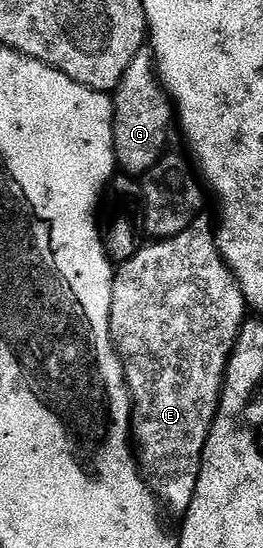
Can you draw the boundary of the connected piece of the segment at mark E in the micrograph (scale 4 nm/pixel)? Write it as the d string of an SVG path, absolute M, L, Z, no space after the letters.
M202 215L193 221L191 227L181 231L179 235L168 237L162 241L142 244L136 255L131 259L120 262L119 268L113 275L113 290L111 291L111 311L109 322L111 323L111 339L117 348L119 359L123 363L125 382L129 388L129 394L133 400L133 432L131 434L132 444L135 446L137 463L141 466L141 474L149 485L149 490L156 495L158 502L166 510L169 509L177 515L184 513L191 507L191 499L195 499L195 483L199 483L199 471L203 459L203 447L207 435L211 431L211 423L217 414L217 408L221 402L221 391L225 387L225 372L229 356L233 354L233 348L237 337L241 334L241 326L246 324L247 306L245 296L241 290L240 283L235 275L227 267L227 263L221 258L221 252L217 249L217 234L215 225Z

